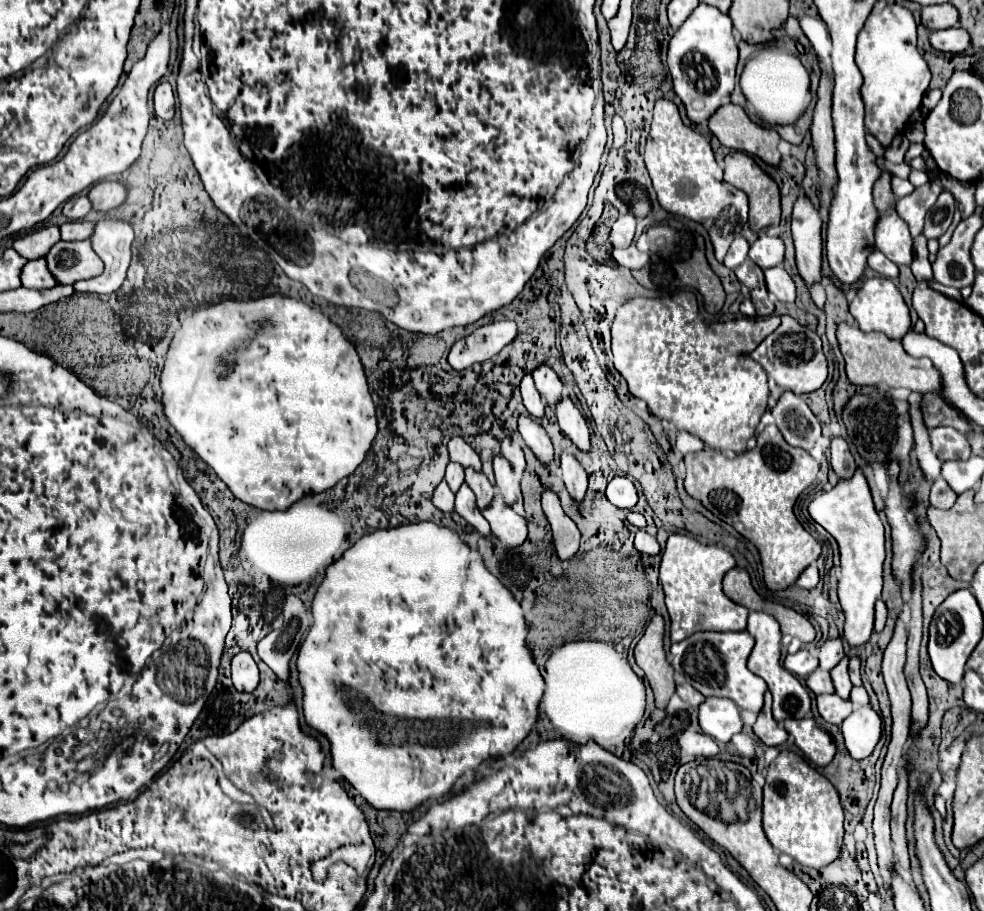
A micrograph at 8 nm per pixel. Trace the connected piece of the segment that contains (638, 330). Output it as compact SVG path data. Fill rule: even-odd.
M690 290L678 292L678 294L674 294L674 296L666 296L666 298L634 298L634 300L628 300L624 306L618 308L616 318L614 318L614 322L612 322L612 356L614 356L614 368L626 378L628 390L630 390L636 398L646 400L648 408L650 408L658 418L664 418L664 420L672 422L678 430L686 430L686 432L698 436L706 446L710 446L710 448L714 448L714 450L744 452L744 450L746 450L746 442L754 436L756 426L758 426L762 414L766 412L768 394L770 394L768 384L766 384L766 372L764 372L764 368L762 368L756 360L752 360L748 354L750 354L768 334L772 334L778 326L780 326L780 316L776 316L776 314L772 314L772 316L768 316L768 318L736 318L736 320L730 320L730 322L705 324L698 318L698 302L696 302L694 292L690 292Z

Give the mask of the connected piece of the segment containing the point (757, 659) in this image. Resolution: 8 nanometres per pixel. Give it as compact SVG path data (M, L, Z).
M750 612L748 614L748 632L754 636L756 646L748 658L748 668L764 678L768 684L772 696L774 696L774 718L778 722L788 720L788 718L806 718L810 714L810 694L808 690L798 682L794 674L790 674L782 664L780 664L780 626L778 622L768 616L766 612Z

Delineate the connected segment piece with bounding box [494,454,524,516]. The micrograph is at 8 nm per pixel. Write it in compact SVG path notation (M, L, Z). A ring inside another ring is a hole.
M494 456L494 474L496 474L496 490L506 498L506 504L510 504L518 514L524 516L522 506L522 492L520 492L520 476L514 472L512 464L502 456Z

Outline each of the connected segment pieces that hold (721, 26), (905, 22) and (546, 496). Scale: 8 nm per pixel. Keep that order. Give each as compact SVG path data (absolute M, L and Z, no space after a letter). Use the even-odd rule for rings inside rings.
M700 4L688 20L674 32L668 44L668 68L674 82L674 92L686 106L688 118L694 124L704 124L712 118L734 90L738 66L738 44L732 34L732 20L718 8Z
M898 4L872 12L858 34L856 64L864 76L860 94L866 106L866 130L880 140L882 148L888 148L910 126L932 80L926 60L916 50L916 24L912 14Z
M546 488L542 492L542 508L544 514L552 526L554 534L554 546L560 556L560 560L568 560L578 552L578 542L580 542L580 532L576 524L564 514L560 506L560 498L552 488Z

